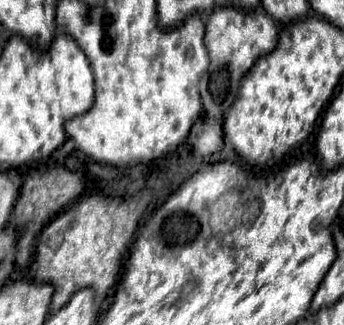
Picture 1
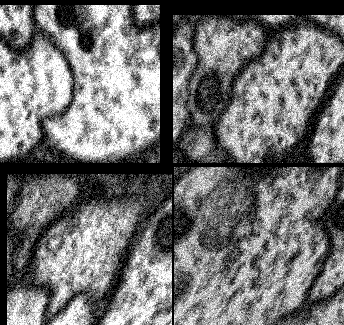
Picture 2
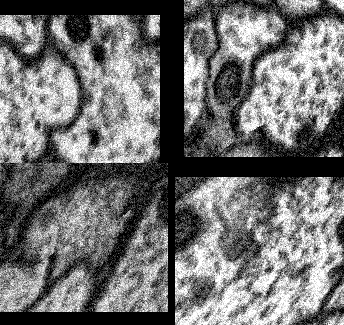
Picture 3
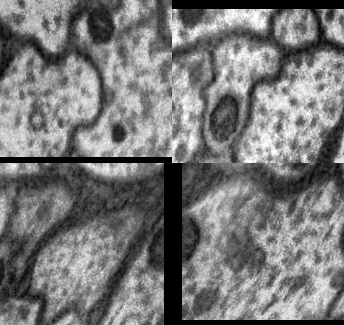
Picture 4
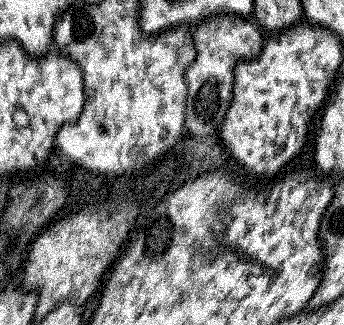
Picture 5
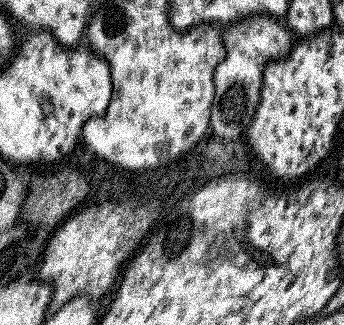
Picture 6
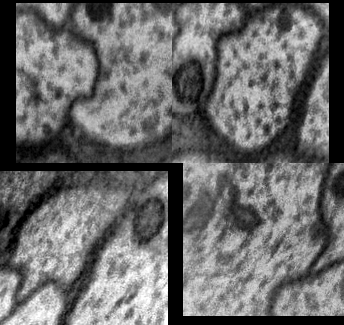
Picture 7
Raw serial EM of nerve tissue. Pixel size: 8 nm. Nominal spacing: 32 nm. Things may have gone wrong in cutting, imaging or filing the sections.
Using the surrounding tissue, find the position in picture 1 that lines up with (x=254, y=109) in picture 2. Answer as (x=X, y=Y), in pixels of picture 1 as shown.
(x=264, y=105)

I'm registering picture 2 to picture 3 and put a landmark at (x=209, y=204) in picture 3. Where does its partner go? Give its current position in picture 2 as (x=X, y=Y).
(x=190, y=201)

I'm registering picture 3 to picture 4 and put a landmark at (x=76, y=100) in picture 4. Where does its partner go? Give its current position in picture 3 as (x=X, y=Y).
(x=54, y=104)

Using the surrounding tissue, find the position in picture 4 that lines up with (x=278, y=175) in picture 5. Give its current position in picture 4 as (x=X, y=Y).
(x=304, y=184)

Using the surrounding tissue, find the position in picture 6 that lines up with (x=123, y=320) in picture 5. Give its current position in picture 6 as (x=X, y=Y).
(x=138, y=313)

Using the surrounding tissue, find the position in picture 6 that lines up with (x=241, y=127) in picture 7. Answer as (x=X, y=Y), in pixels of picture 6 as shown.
(x=285, y=155)

